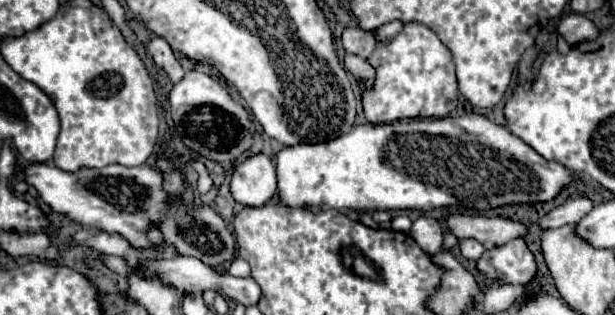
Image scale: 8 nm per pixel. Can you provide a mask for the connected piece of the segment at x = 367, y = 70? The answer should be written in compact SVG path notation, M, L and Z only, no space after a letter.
M345 54L345 68L353 74L357 84L365 86L367 90L373 88L375 68L365 58L359 58L359 56L353 56L353 54Z

